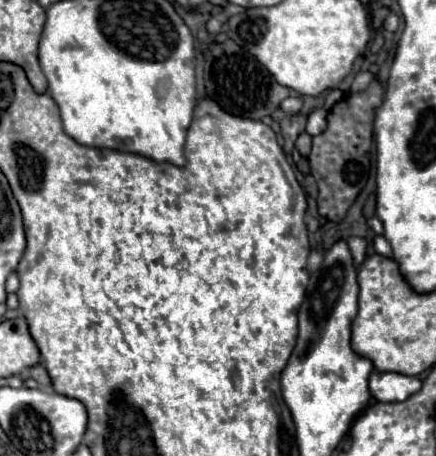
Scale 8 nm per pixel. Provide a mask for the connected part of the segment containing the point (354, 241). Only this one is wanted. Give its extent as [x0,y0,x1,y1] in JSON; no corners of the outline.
[347,237,366,266]

